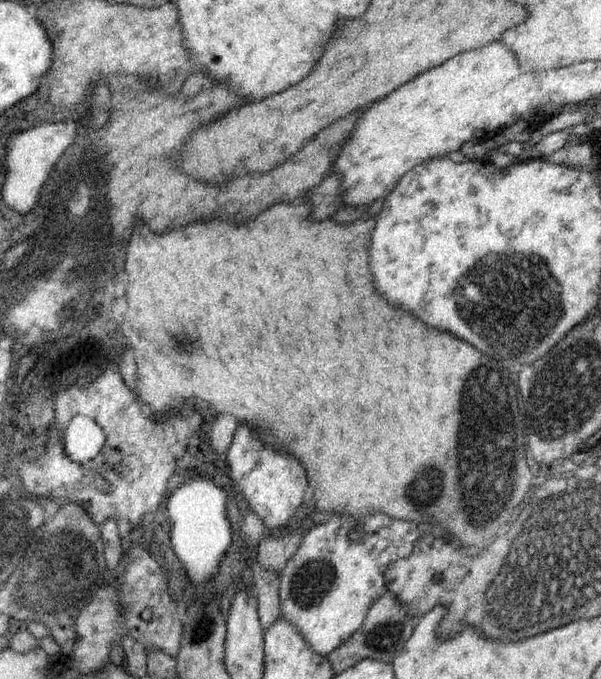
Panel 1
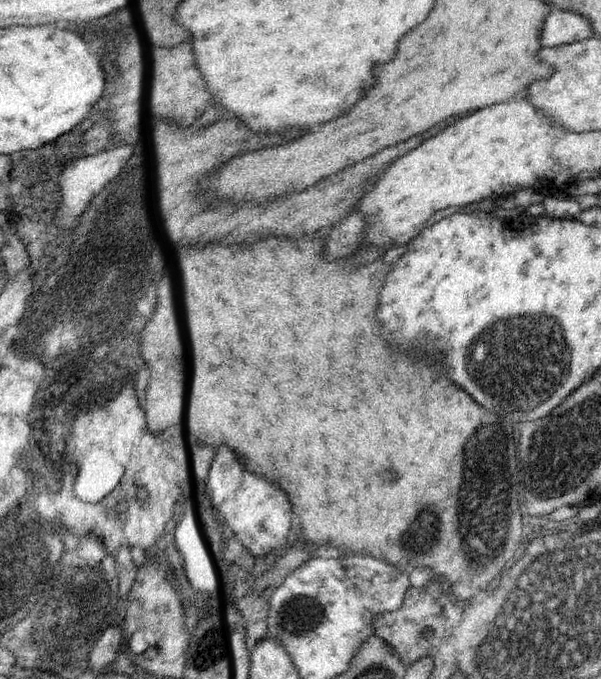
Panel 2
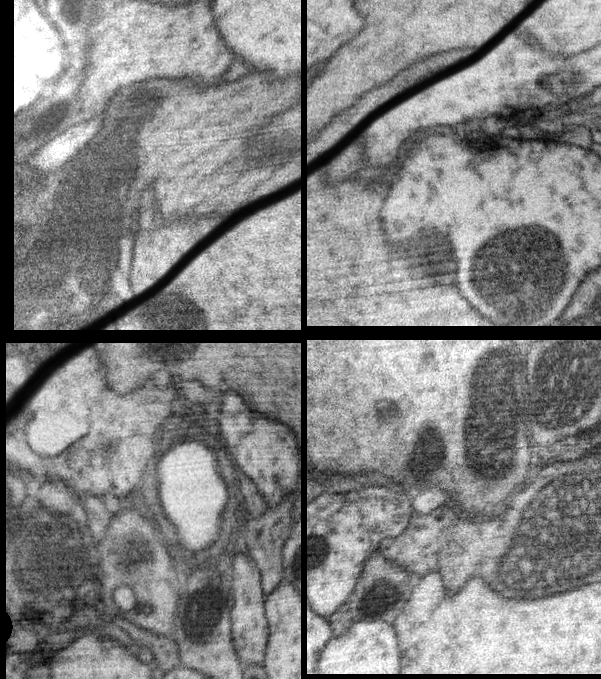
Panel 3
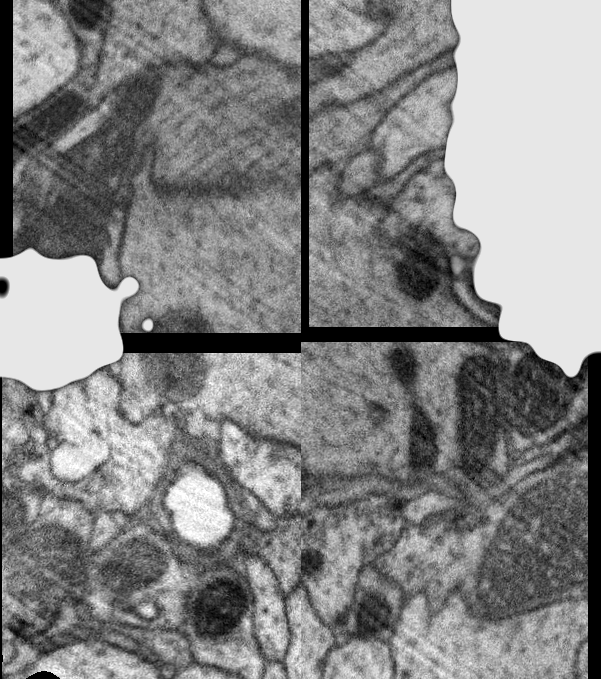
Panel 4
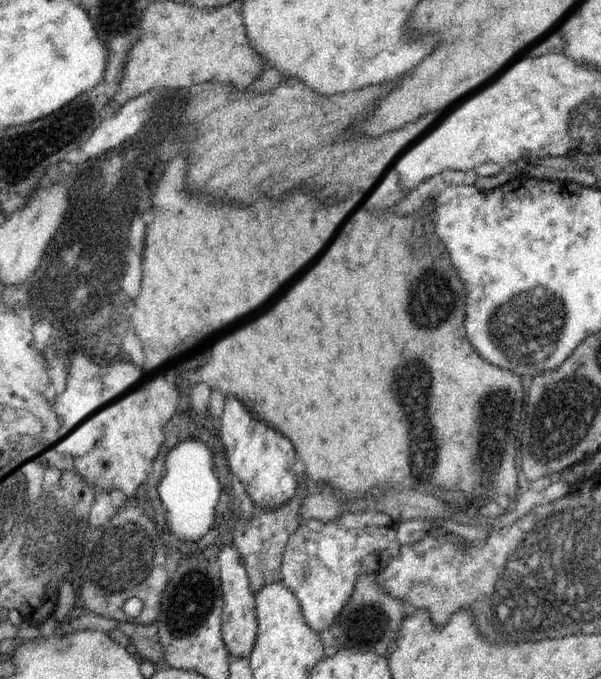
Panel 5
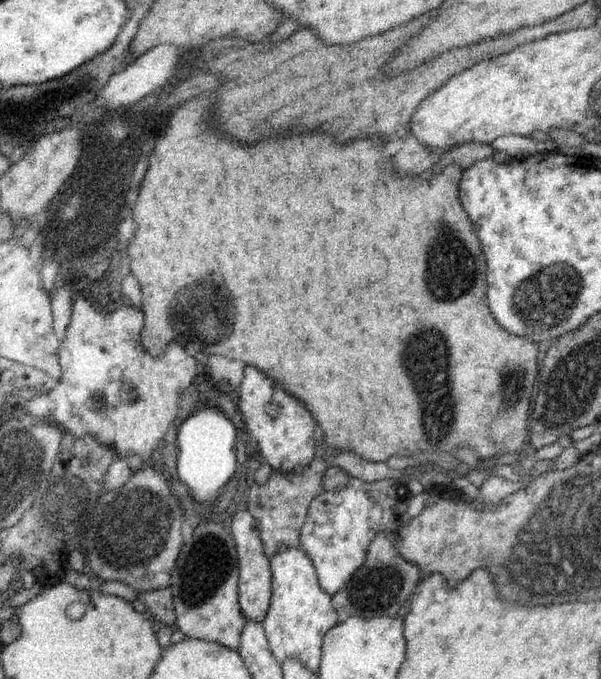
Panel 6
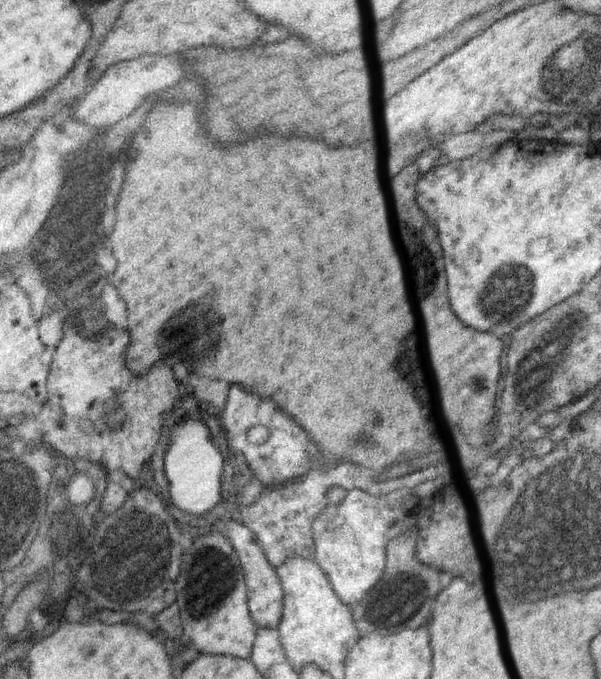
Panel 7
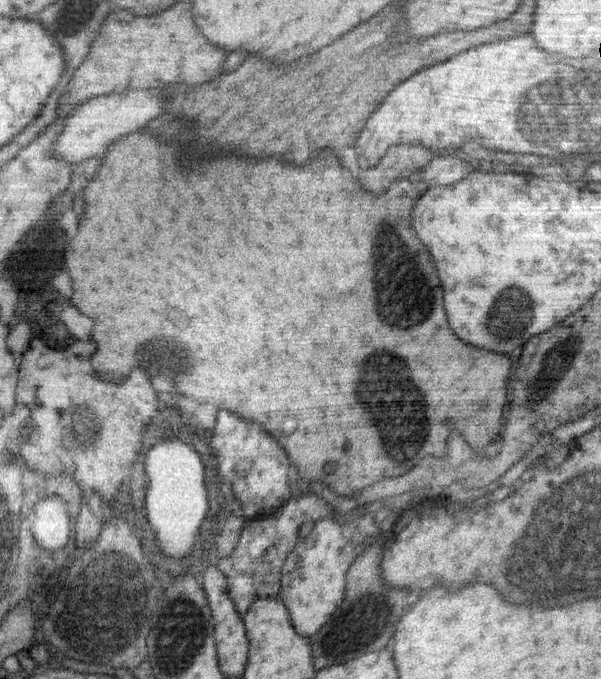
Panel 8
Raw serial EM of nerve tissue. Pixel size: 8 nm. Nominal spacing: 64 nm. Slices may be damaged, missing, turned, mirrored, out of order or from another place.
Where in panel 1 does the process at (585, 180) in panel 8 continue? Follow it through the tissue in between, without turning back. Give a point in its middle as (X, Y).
(509, 269)

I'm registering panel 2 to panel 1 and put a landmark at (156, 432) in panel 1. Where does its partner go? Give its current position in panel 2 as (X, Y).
(165, 463)

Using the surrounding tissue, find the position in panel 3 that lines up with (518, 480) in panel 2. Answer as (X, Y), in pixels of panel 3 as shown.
(527, 410)

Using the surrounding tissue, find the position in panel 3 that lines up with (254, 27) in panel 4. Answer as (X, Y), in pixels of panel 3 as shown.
(271, 33)

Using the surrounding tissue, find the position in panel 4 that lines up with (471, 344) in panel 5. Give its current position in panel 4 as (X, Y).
(466, 304)

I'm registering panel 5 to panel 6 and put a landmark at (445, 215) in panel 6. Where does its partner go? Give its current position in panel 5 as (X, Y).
(427, 241)

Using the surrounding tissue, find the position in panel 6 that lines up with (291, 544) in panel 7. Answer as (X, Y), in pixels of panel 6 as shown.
(288, 526)

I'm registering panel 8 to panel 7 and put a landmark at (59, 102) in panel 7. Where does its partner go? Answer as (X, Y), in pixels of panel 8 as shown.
(26, 143)

